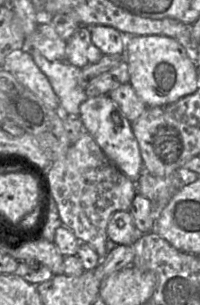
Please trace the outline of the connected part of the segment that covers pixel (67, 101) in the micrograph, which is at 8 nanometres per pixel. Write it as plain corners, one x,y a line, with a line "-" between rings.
26,47
27,51
31,55
34,63
39,67
39,69
46,75
49,83
59,98
60,108
55,111
60,111
61,115
79,115
79,108
82,102
84,102
88,97
85,94
84,88
82,88
78,83
78,76
81,69
68,63
66,60
47,60
38,50
34,48

